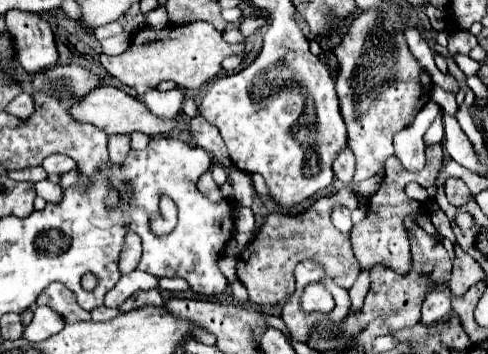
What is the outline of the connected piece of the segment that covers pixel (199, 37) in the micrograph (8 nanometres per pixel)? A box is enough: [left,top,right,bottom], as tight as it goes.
[102,21,244,95]

